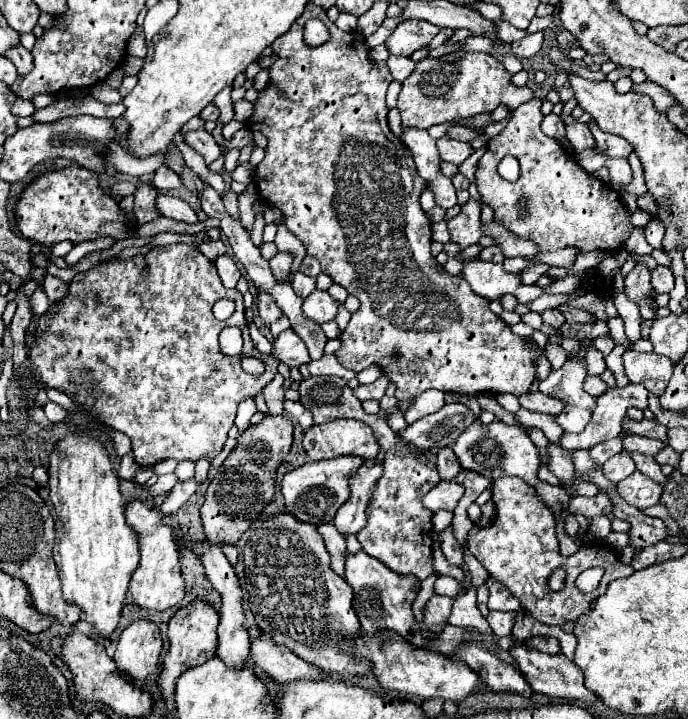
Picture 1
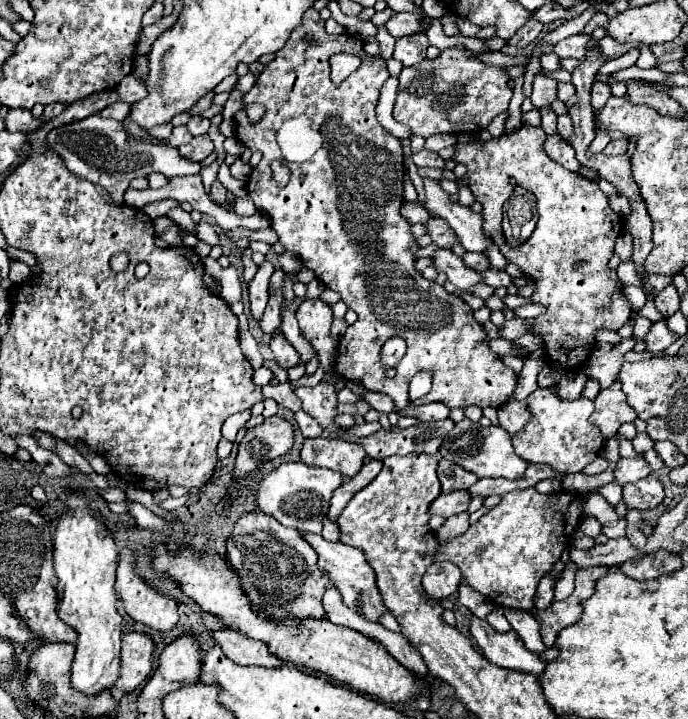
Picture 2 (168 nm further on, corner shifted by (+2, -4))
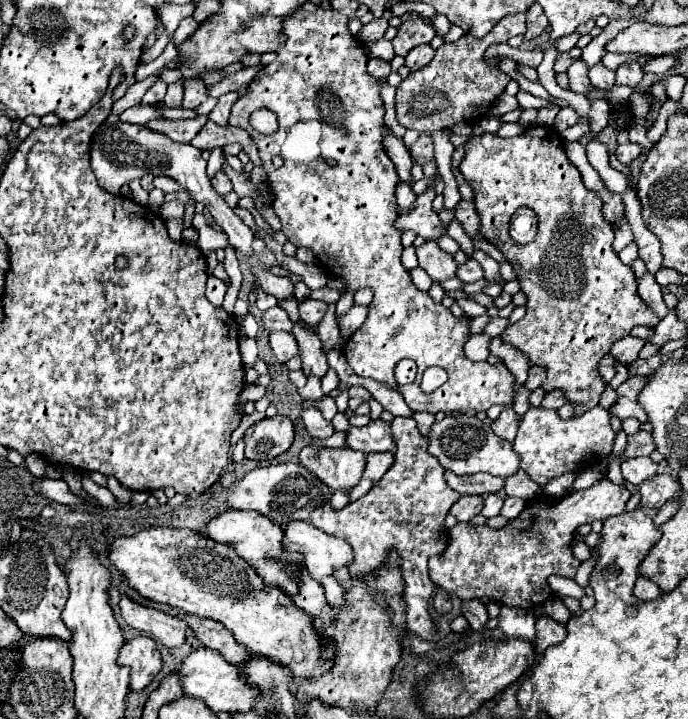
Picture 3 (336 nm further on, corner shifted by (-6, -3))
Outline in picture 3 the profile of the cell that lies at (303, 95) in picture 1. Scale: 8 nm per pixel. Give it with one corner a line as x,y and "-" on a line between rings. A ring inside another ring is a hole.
298,9
298,11
290,13
290,17
286,17
286,21
282,23
282,29
284,29
284,35
286,35
286,43
282,45
282,49
276,49
276,59
258,71
256,79
252,79
252,83
248,85
246,94
240,97
236,103
232,105
230,121
228,121
228,123
234,125
234,127
240,127
240,129
246,129
246,131
250,133
250,137
256,141
260,159
262,159
262,163
264,163
264,171
266,171
268,181
270,181
270,189
272,189
272,185
274,185
272,191
274,191
274,197
276,197
276,199
274,199
274,205
272,205
272,207
274,207
278,219
282,221
282,233
288,237
288,241
294,243
296,247
308,247
308,249
314,253
316,261
324,267
326,273
330,273
330,275
338,275
338,277
346,279
346,283
348,283
346,291
362,289
362,287
372,287
372,289
374,289
376,295
374,295
374,301
372,301
372,305
370,305
370,313
368,313
366,323
364,323
358,331
354,331
354,335
352,335
352,337
348,339
348,343
344,345
344,355
346,355
350,367
352,367
354,373
360,375
360,377
370,377
370,379
376,379
376,381
380,381
380,383
386,383
388,387
398,389
398,391
402,393
404,401
408,403
408,407
410,407
412,411
428,411
428,413
444,411
444,413
450,415
450,413
460,411
460,409
488,411
492,405
506,405
506,407
510,407
510,405
512,405
514,375
512,375
502,363
490,365
490,363
486,363
486,361
482,361
482,363
472,363
472,361
468,361
468,359
464,357
464,351
462,351
462,349
464,349
464,343
466,343
468,337
470,337
470,333
468,333
468,319
456,319
444,305
434,303
434,301
430,299
428,293
418,291
418,289
414,287
412,279
410,279
410,273
408,273
408,271
402,267
402,263
400,263
400,255
402,255
400,235
402,235
402,233
392,225
394,219
398,217
398,207
396,207
396,197
394,197
394,189
396,189
396,185
398,185
398,175
396,175
396,169
394,169
392,161
388,159
388,155
386,155
384,149
382,149
384,103
382,103
382,99
380,99
380,95
378,95
378,83
376,83
376,81
368,75
368,71
366,71
366,63
364,63
364,61
368,61
368,57
366,57
366,53
364,53
364,49
362,49
362,43
358,43
358,41
350,35
350,31
348,31
348,17
342,15
342,13
338,13
338,11
324,11
324,9
318,9
318,11
314,11
314,13
306,13
306,11
300,11
300,9
-
256,109
270,109
272,113
276,113
276,117
278,117
278,131
284,127
284,137
286,137
286,131
288,131
288,123
298,123
298,121
320,121
320,123
322,123
320,159
316,159
316,161
312,161
312,163
308,163
308,165
290,165
290,167
272,169
272,157
278,155
278,143
284,143
284,137
282,137
282,133
278,133
278,131
272,133
272,135
262,135
262,133
254,131
254,129
250,127
250,123
248,123
248,117
250,117
250,113
256,111
-
328,157
332,157
332,159
336,161
334,167
326,165
326,159
328,159
-
406,357
416,361
416,365
418,365
418,375
416,375
416,381
414,381
414,383
410,383
410,385
402,385
402,387
400,387
400,385
396,385
396,381
394,381
394,367
396,367
396,363
398,363
400,359
406,359
-
434,365
446,369
446,373
448,373
448,381
446,381
442,387
438,387
438,391
422,393
422,391
420,391
420,377
422,377
424,369
434,367

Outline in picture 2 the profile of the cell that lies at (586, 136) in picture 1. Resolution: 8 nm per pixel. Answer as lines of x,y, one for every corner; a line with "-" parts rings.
568,114
558,116
558,134
560,134
564,140
570,140
570,138
572,138
574,126
572,126
572,118
570,118

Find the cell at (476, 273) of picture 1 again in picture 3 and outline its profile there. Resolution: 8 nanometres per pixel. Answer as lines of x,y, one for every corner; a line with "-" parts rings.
426,241
420,247
416,247
416,257
420,267
434,279
434,281
442,281
442,279
450,279
456,275
456,263
454,257
444,253
434,241

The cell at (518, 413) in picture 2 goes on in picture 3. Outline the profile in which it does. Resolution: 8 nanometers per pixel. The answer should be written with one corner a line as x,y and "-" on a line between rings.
506,407
506,409
502,411
502,415
492,423
492,431
494,431
498,437
514,443
514,435
516,435
516,431
518,431
518,423
520,423
520,421
518,421
514,409
512,409
512,407

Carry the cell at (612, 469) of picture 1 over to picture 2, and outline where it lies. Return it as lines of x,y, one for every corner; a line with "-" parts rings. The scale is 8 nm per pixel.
620,458
614,468
614,480
616,484
628,484
638,482
640,478
646,478
650,474
650,466
642,458

